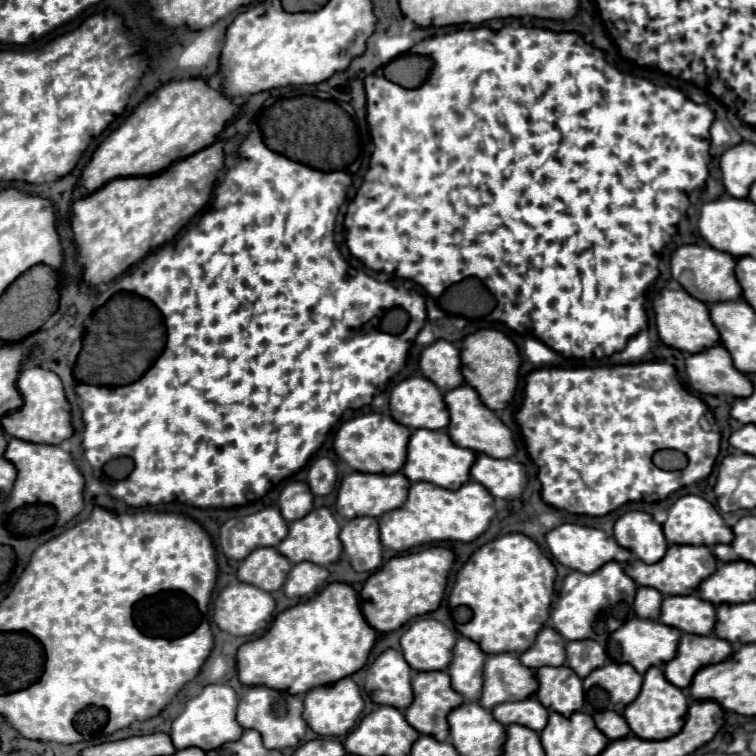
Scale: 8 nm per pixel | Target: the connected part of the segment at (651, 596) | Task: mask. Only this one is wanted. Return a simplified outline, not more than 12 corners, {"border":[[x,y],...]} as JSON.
{"border":[[638,588],[634,610],[648,620],[660,618],[664,596]]}

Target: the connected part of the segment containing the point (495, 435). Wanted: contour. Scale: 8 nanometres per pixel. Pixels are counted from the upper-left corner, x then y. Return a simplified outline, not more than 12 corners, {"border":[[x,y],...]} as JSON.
{"border":[[472,386],[446,392],[454,444],[510,458],[510,428]]}

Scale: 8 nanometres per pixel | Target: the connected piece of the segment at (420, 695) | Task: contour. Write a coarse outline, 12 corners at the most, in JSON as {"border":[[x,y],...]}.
{"border":[[418,672],[404,710],[420,734],[448,740],[446,716],[464,702],[448,672]]}

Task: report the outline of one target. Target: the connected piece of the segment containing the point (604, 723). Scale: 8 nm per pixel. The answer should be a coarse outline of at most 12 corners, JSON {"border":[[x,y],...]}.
{"border":[[610,710],[594,714],[594,722],[610,740],[626,738],[626,718]]}

